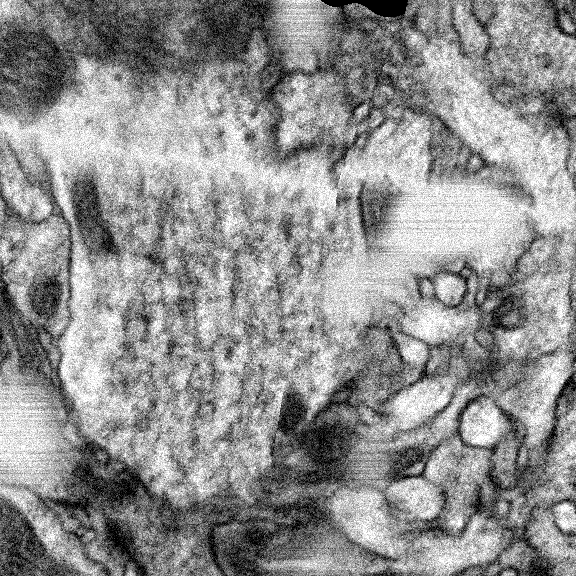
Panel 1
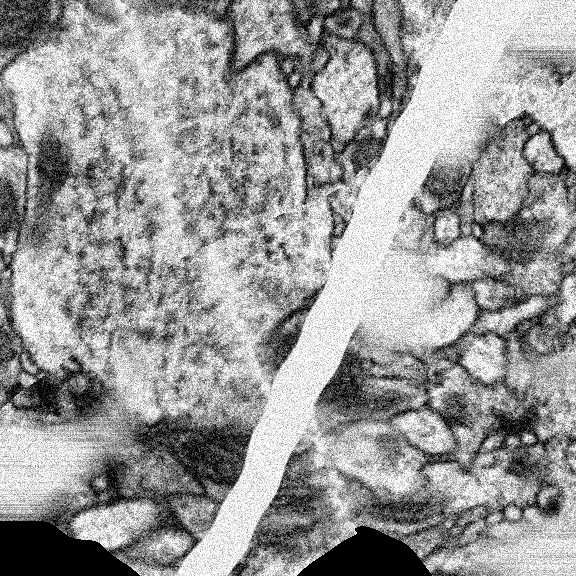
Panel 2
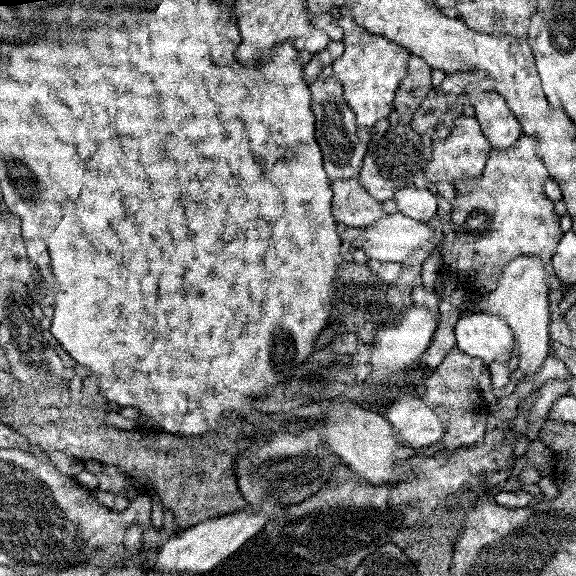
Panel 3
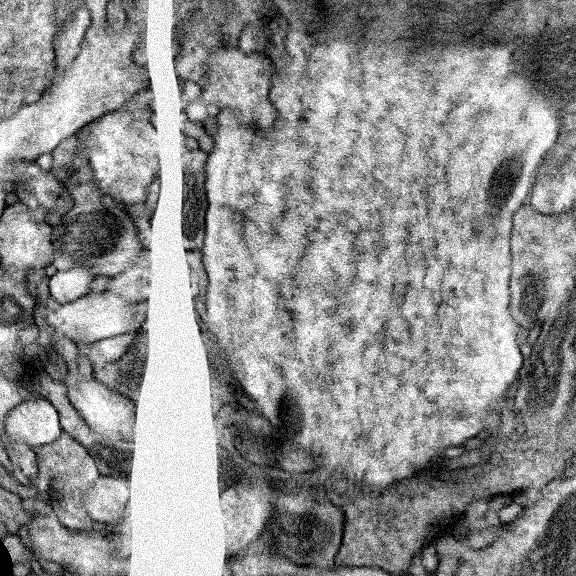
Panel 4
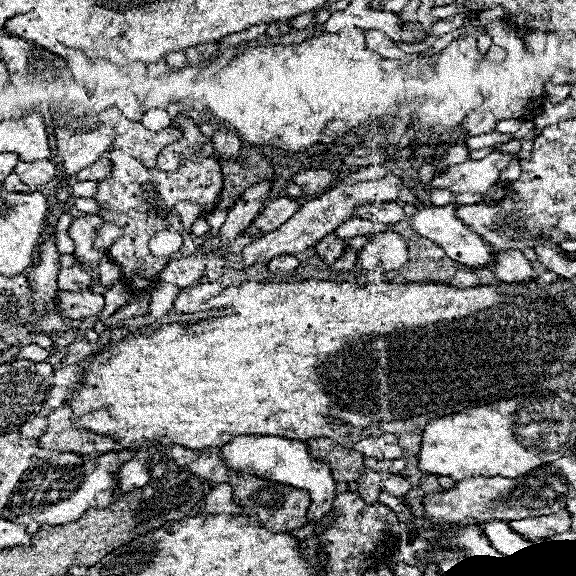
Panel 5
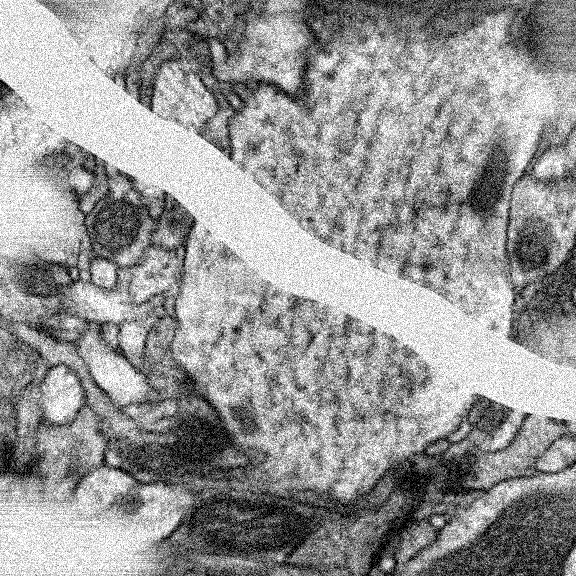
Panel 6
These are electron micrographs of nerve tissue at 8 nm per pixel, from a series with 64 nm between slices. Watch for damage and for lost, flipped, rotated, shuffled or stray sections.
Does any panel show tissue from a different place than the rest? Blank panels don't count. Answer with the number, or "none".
5

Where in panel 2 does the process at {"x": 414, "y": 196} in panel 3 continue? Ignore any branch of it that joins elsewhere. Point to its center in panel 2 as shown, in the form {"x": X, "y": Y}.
{"x": 447, "y": 227}

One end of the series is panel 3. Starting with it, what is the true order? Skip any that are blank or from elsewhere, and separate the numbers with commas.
3, 4, 1, 6, 2

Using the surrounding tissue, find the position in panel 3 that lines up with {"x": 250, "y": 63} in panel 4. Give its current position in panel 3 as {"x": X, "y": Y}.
{"x": 255, "y": 3}

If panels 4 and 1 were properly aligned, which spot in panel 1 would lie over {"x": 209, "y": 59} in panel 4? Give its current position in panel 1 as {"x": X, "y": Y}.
{"x": 347, "y": 80}

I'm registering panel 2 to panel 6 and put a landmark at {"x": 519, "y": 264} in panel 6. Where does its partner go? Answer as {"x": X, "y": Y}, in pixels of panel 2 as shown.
{"x": 9, "y": 233}

